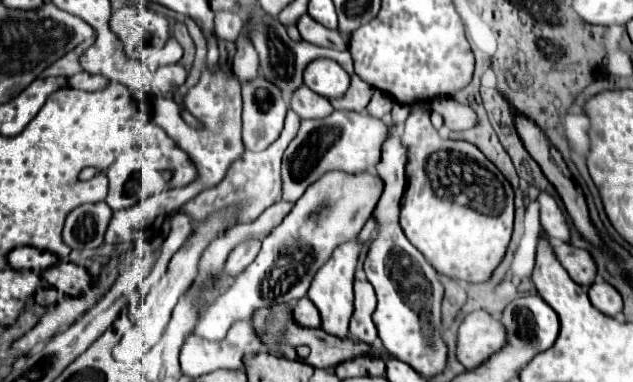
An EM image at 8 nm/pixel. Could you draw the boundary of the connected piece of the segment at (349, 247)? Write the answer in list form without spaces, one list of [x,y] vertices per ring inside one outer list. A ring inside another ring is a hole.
[[[355,238],[335,248],[331,258],[315,274],[311,288],[307,292],[309,300],[315,304],[315,308],[321,314],[321,322],[323,322],[321,328],[335,336],[347,336],[347,330],[349,330],[349,318],[353,312],[353,274],[355,274],[355,266],[361,254],[361,246],[363,244],[359,242],[359,238]]]

